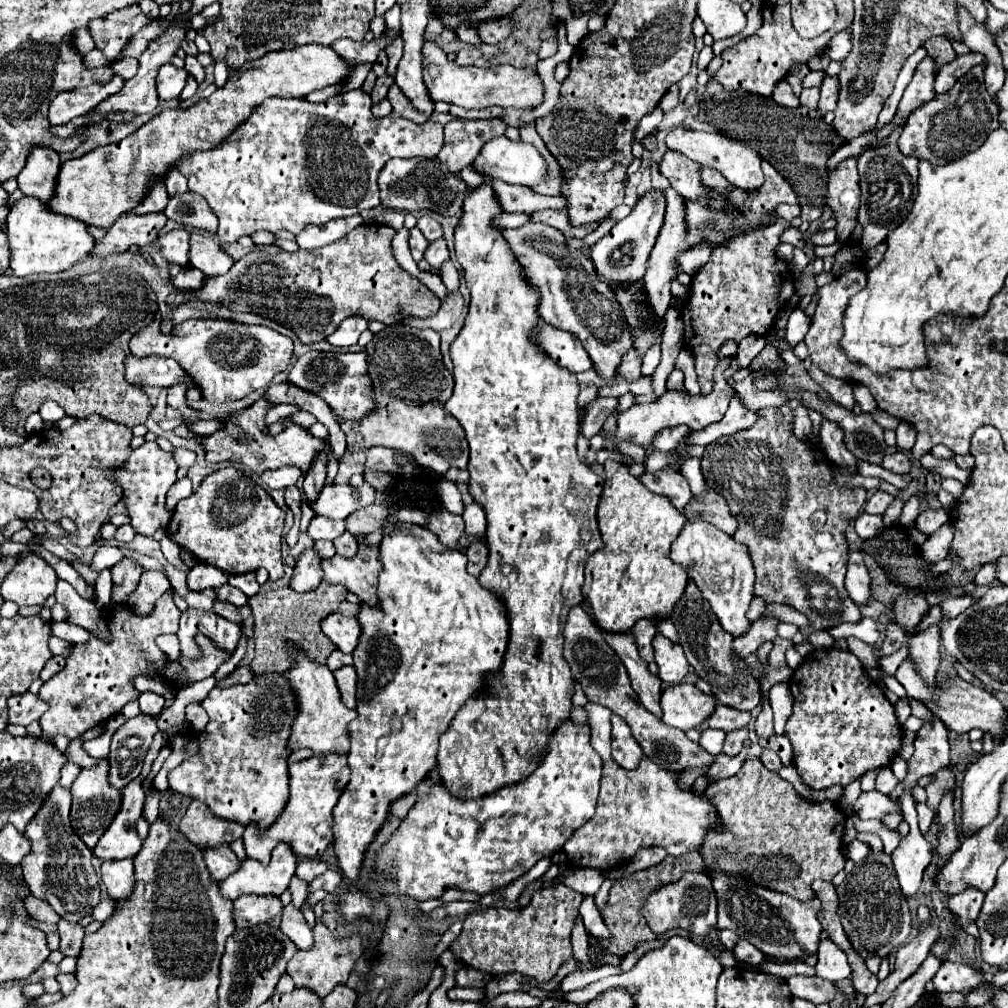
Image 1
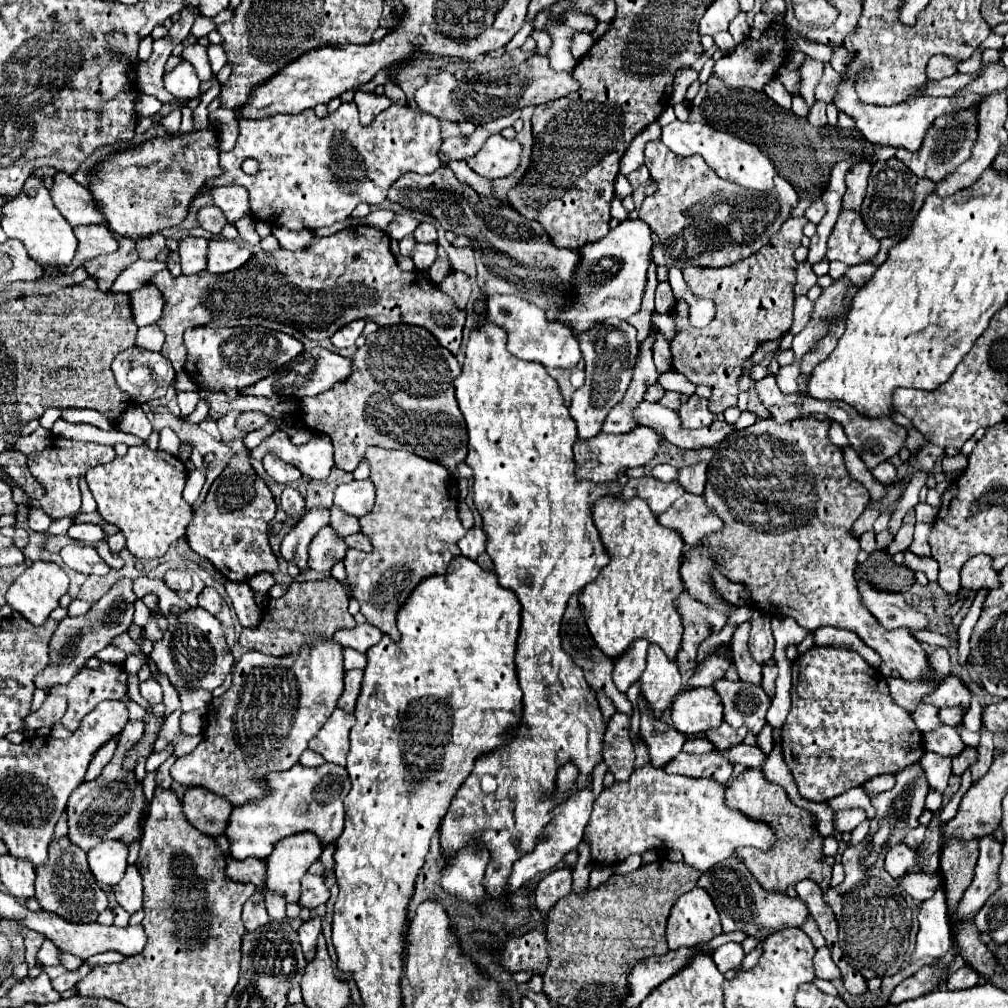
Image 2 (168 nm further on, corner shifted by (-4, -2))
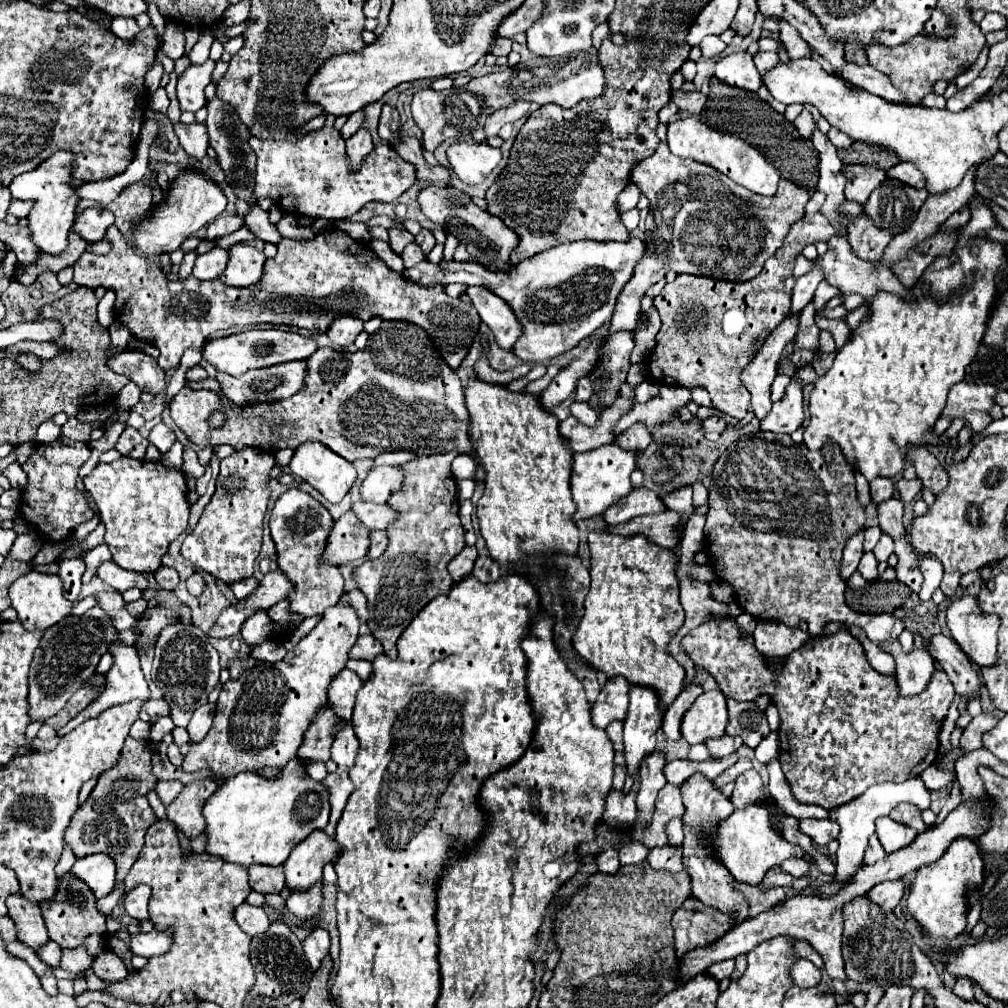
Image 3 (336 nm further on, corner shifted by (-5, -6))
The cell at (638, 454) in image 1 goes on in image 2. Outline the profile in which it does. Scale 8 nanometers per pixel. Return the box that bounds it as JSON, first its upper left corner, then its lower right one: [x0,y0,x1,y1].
[649,465,677,481]

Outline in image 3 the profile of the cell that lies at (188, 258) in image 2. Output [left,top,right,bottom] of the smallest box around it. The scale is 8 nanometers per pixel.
[192,249,228,279]

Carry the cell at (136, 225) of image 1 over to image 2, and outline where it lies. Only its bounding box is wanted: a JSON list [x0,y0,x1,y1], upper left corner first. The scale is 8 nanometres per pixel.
[61,225,119,273]

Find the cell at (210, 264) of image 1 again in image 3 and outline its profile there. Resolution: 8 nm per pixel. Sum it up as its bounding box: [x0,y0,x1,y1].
[220,243,266,287]

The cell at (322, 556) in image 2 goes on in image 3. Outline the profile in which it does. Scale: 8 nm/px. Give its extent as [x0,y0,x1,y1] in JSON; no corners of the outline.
[324,511,370,565]

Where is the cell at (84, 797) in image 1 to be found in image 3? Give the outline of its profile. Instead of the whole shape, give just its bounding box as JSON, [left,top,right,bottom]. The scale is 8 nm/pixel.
[64,737,156,889]

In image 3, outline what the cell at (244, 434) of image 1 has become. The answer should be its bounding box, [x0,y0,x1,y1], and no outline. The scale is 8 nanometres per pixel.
[288,441,356,503]

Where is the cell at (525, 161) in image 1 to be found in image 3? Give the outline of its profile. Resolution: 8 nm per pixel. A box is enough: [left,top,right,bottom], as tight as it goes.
[448,143,500,185]

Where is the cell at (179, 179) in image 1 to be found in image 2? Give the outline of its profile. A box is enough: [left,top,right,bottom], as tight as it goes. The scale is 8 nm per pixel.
[203,187,249,223]

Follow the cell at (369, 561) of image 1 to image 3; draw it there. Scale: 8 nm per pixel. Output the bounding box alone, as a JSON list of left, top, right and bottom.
[354,453,464,659]

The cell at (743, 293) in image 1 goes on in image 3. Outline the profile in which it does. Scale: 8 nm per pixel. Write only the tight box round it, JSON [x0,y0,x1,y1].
[646,201,862,419]

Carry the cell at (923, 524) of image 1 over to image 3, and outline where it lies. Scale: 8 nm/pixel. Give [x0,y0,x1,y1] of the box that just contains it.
[918,559,942,601]

